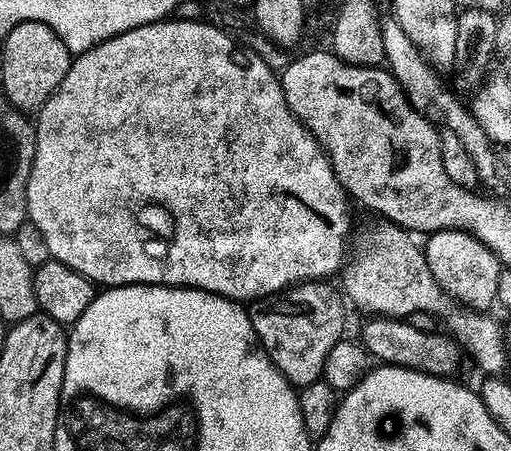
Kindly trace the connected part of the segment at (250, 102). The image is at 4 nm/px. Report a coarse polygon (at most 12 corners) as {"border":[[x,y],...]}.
{"border":[[170,17],[71,58],[24,188],[103,288],[347,262],[281,78]]}

